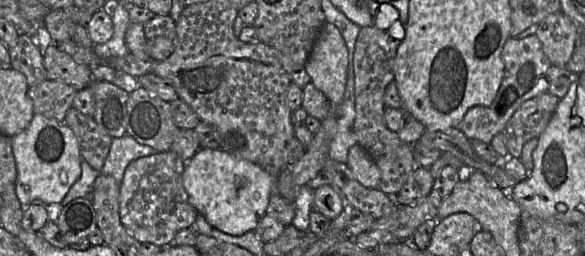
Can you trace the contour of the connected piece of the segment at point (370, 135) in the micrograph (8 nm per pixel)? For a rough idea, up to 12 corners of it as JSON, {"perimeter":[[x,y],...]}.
{"perimeter":[[361,27],[353,58],[357,144],[396,195],[419,167],[384,120],[405,33]]}

